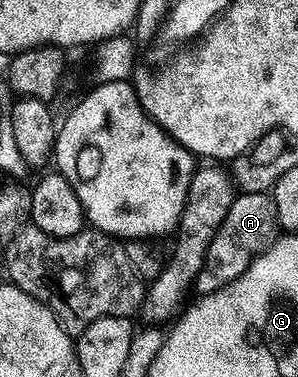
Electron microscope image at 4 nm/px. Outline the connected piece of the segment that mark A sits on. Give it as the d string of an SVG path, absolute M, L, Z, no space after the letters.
M241 191L234 199L231 209L227 209L227 217L212 232L207 249L206 259L199 269L195 282L198 296L210 295L223 285L235 281L249 267L254 266L258 255L278 238L279 226L276 219L276 207L272 194L263 191Z

